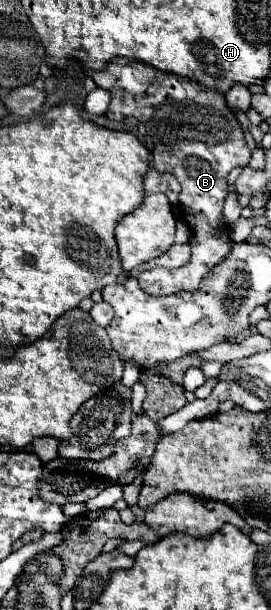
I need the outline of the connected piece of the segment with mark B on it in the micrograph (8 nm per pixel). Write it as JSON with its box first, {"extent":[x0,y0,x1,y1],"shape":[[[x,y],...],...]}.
{"extent":[85,57,251,295],"shape":[[[115,57],[101,71],[85,69],[85,73],[97,83],[97,87],[113,93],[107,109],[109,119],[121,121],[125,117],[137,117],[141,123],[149,125],[149,135],[155,145],[153,167],[157,171],[173,173],[181,183],[179,203],[183,207],[185,221],[193,231],[189,241],[193,255],[191,263],[175,271],[143,271],[139,275],[139,285],[151,295],[171,295],[197,289],[207,269],[211,269],[213,263],[219,263],[233,245],[223,223],[223,201],[227,197],[229,171],[233,167],[245,167],[251,159],[251,149],[245,143],[241,123],[229,109],[221,91],[203,87],[201,83],[181,75],[159,71],[145,63]]]}

